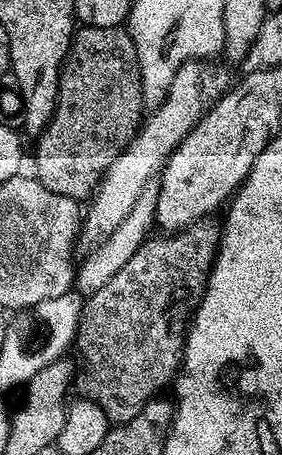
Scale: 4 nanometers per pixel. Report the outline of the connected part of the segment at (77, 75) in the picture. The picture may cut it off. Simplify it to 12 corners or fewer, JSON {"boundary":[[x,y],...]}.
{"boundary":[[123,27],[80,28],[34,176],[77,203],[144,120]]}

